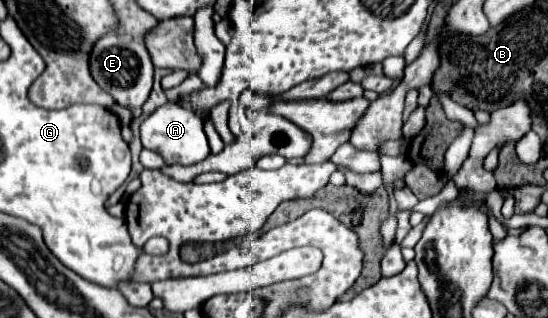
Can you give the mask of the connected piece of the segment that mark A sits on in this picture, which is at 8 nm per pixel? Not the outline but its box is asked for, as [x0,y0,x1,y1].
[139,102,211,164]

